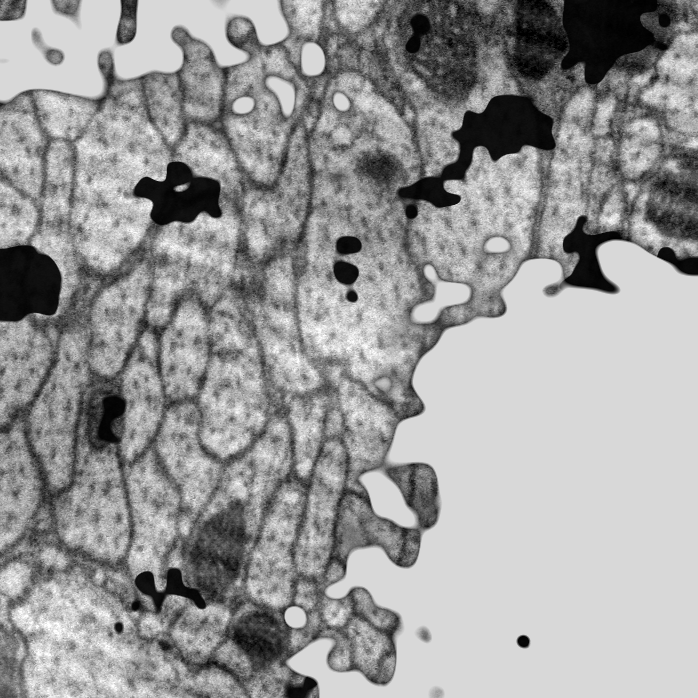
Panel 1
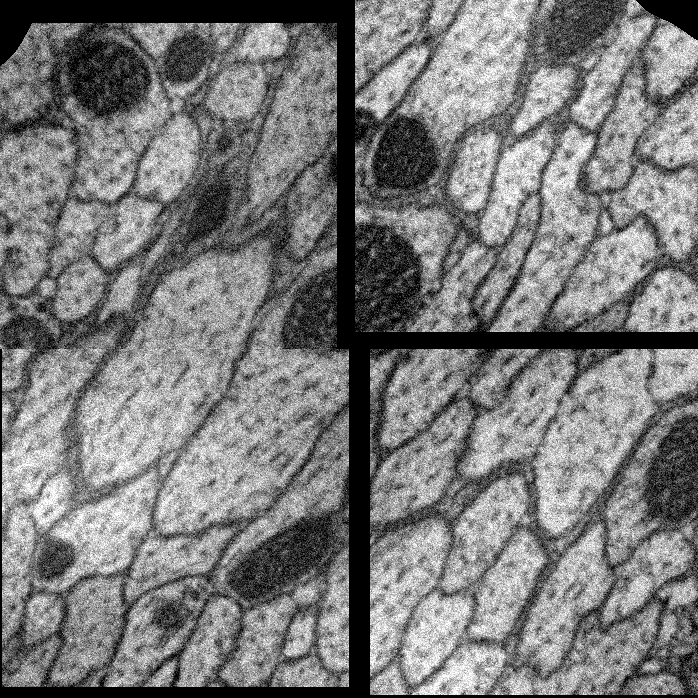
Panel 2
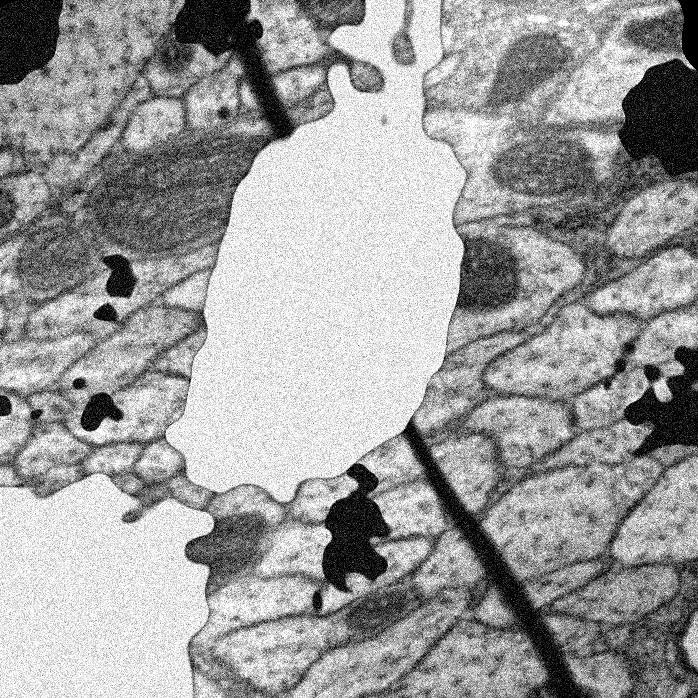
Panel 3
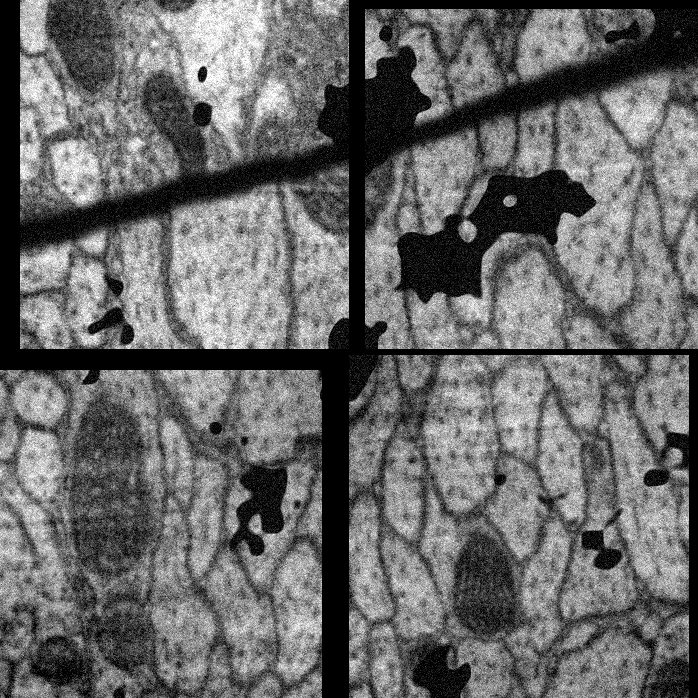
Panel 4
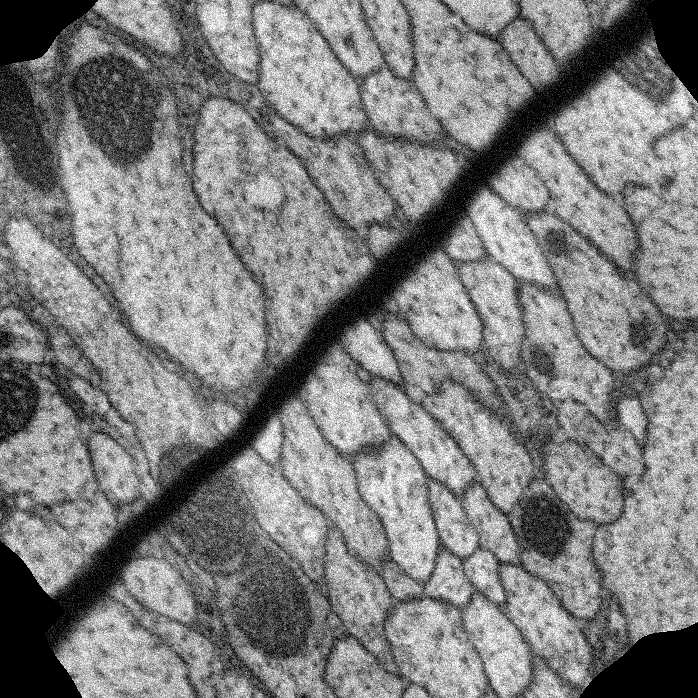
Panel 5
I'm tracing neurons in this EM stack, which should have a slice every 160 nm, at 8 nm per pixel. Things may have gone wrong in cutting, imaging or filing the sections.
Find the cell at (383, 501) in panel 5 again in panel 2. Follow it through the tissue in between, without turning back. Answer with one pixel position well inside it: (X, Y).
(158, 623)

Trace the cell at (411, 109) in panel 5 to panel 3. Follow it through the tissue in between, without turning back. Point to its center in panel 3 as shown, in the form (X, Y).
(530, 429)

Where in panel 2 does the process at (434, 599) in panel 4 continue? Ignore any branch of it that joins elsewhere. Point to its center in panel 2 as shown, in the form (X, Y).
(258, 649)

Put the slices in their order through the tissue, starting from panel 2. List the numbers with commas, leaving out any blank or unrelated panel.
2, 4, 3, 1, 5

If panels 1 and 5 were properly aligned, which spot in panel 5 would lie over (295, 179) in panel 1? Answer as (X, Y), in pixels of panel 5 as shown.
(336, 199)

